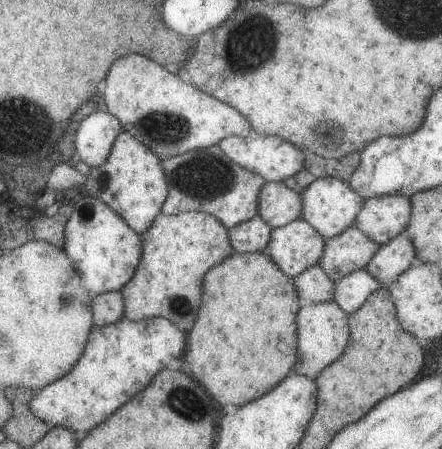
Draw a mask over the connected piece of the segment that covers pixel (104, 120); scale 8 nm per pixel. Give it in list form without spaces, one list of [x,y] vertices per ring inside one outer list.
[[[97,110],[80,121],[75,132],[76,158],[93,168],[105,162],[112,142],[122,132],[121,123],[110,112]]]

